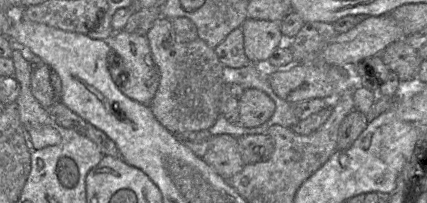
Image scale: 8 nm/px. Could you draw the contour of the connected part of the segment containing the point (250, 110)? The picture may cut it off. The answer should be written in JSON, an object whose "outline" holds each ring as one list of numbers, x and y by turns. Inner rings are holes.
{"outline":[[245,89,239,97,238,124,247,128,261,126,273,116,275,109,274,101,264,91]]}

